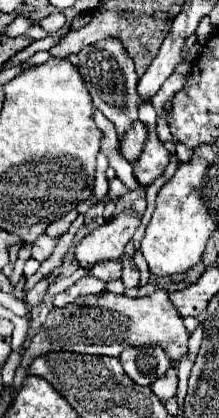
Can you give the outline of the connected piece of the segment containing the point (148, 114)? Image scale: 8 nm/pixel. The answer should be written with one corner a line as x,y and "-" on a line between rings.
146,101
144,105
140,103
138,113
140,113
140,117
138,117
140,123
144,123
144,125
156,125
156,111
154,111
154,107
150,105
150,101

